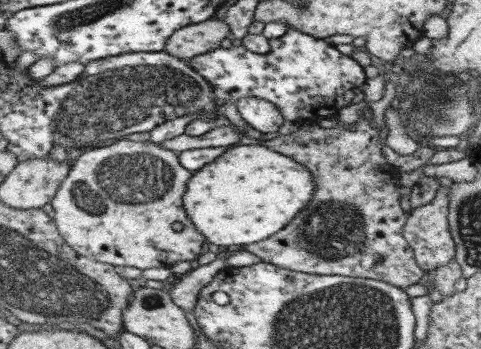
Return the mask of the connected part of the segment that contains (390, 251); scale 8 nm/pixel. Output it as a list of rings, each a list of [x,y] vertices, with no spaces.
[[[366,104],[358,120],[338,128],[320,128],[315,123],[300,127],[293,134],[278,135],[273,140],[264,141],[264,146],[281,152],[308,167],[317,180],[317,192],[312,202],[302,210],[294,224],[286,226],[282,234],[268,238],[268,242],[246,246],[245,250],[256,254],[263,262],[308,274],[342,275],[354,278],[378,279],[390,285],[406,288],[419,282],[424,271],[414,261],[410,245],[402,238],[407,214],[398,204],[398,180],[392,180],[392,172],[399,172],[386,164],[382,156],[382,144],[378,130],[370,126],[372,112]]]

